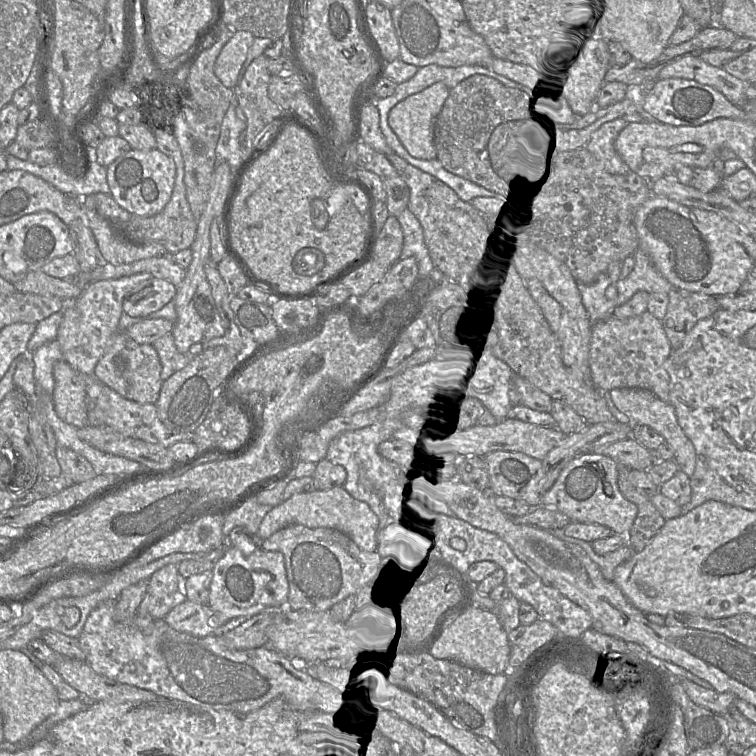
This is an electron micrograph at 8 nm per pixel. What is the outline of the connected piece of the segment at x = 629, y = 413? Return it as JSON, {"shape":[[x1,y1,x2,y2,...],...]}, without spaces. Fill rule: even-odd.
{"shape":[[617,388,609,391,609,394,615,407,630,419,631,425,641,424,649,426,663,436,666,443,674,451,674,460,679,470,689,477,694,473,696,466,695,448,679,425,675,410,669,402,661,400,651,391,640,388]]}

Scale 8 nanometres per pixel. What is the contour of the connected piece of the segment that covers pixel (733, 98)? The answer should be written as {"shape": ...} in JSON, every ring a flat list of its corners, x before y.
{"shape":[[697,54,685,55,660,70,657,79,683,78,708,85,722,93,733,105,742,108,747,101,747,89,751,85,723,69,712,66]]}

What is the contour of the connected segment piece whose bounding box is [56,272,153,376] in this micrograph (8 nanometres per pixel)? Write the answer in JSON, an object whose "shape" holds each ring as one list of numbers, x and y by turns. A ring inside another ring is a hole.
{"shape":[[143,272,118,279,90,283,76,300,63,300,62,321,57,330,63,360,82,375,94,376,94,369,110,346,112,338,120,332,119,320,123,313,122,301,126,294,139,283,151,279,150,273]]}

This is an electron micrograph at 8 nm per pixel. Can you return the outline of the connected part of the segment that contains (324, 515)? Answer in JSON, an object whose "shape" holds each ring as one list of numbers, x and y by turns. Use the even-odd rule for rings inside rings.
{"shape":[[343,486,325,491,315,490,294,494,286,501,273,507,265,515,257,535,260,539,265,540,275,532,294,524,308,528,335,529,351,538,360,549,367,552,377,551,377,530,379,527,377,515,367,503,353,498]]}

